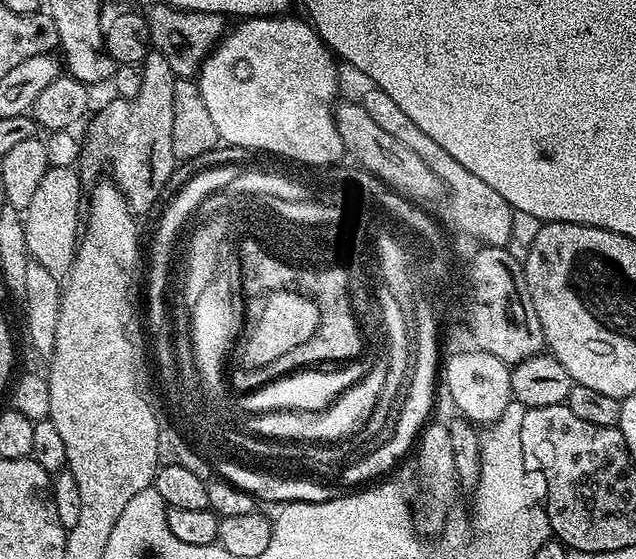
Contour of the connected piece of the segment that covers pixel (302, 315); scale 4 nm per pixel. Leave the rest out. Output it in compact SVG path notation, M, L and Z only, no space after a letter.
M277 289L269 294L256 317L256 322L253 325L251 322L243 330L234 349L234 353L240 356L240 365L245 371L266 367L266 363L274 363L278 355L294 351L294 347L306 343L306 339L310 339L310 335L314 335L318 327L320 312L311 297L303 297L301 293L294 293L291 289Z

